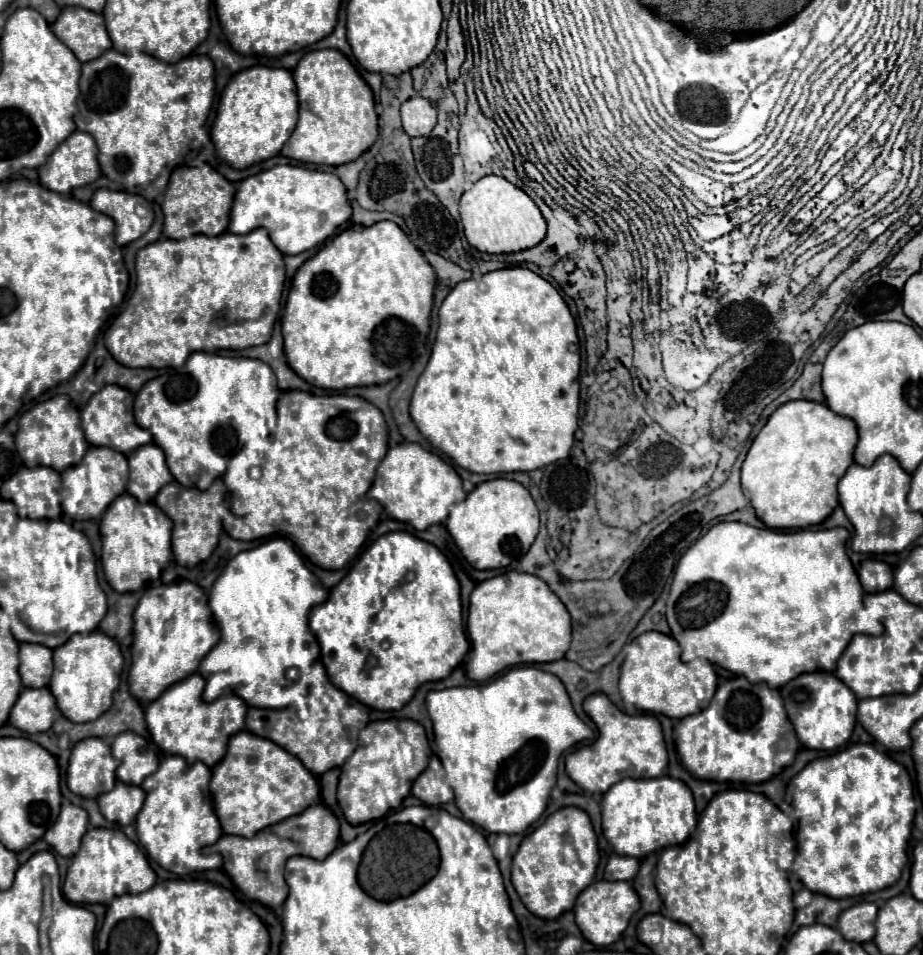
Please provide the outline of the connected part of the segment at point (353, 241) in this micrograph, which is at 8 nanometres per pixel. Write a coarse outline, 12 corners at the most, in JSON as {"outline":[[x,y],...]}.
{"outline":[[394,222],[306,260],[284,354],[326,390],[386,384],[436,274]]}

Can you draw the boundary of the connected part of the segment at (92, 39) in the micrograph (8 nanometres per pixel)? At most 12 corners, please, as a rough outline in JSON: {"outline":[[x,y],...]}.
{"outline":[[62,8],[52,32],[80,62],[112,48],[102,14]]}

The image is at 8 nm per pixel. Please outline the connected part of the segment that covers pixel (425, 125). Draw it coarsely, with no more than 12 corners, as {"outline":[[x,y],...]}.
{"outline":[[416,94],[402,104],[404,132],[428,136],[436,108]]}

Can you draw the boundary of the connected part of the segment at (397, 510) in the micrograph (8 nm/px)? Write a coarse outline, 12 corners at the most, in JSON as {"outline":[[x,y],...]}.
{"outline":[[404,442],[367,498],[422,532],[462,502],[460,476]]}

